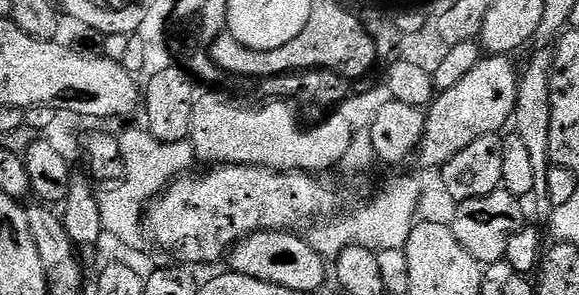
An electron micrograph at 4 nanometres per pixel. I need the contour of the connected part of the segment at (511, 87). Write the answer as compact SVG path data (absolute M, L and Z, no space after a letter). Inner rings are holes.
M505 54L484 56L476 64L476 68L472 68L472 72L464 76L464 80L459 80L453 88L441 91L435 97L425 111L424 132L416 151L416 159L418 158L420 165L441 168L448 160L452 160L452 156L456 156L456 152L464 152L464 148L468 148L472 140L480 140L480 136L499 133L503 129L501 126L505 122L507 125L513 119L520 70L519 67L514 67L510 60Z

